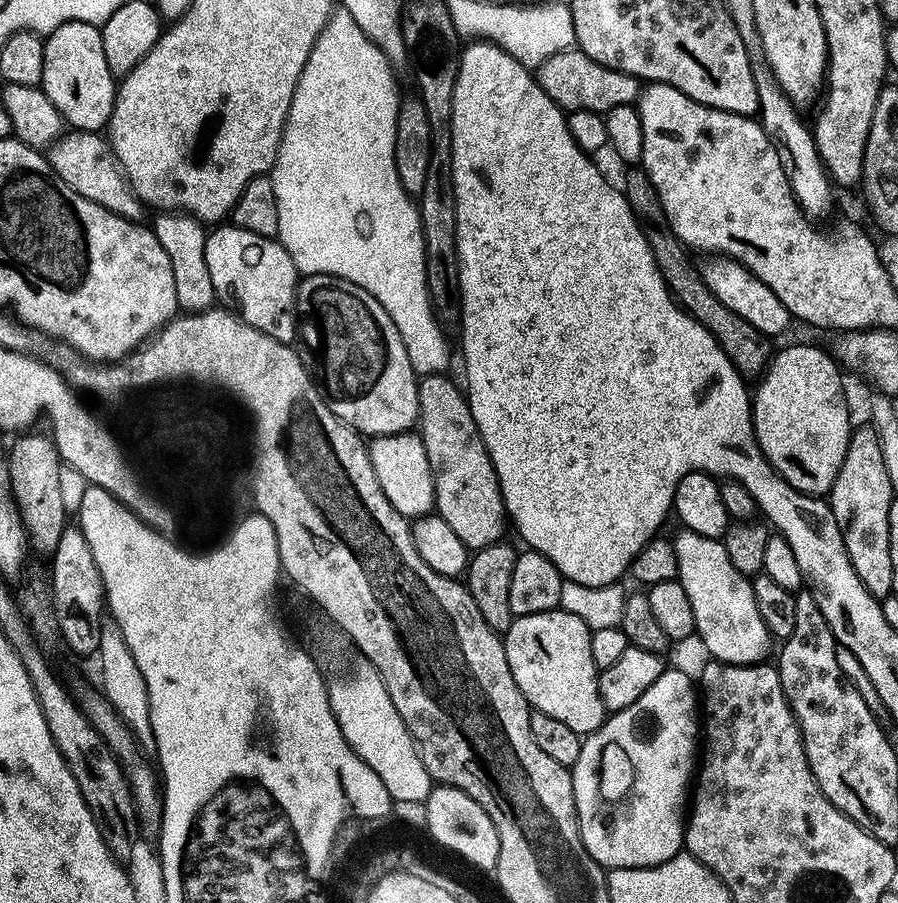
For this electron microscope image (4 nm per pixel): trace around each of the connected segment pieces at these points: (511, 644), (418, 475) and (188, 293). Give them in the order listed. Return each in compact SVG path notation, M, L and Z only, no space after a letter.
M563 610L517 616L502 636L510 674L529 705L581 734L597 732L606 719L600 677L590 658L591 637L582 618Z
M411 431L398 432L395 436L377 436L367 445L368 457L374 466L374 474L382 486L382 494L406 518L419 518L424 504L434 504L430 462L426 458L426 446L419 435Z
M166 210L156 214L152 229L162 242L162 250L170 258L170 267L174 269L174 294L176 306L181 313L204 312L217 303L216 287L210 278L210 266L206 266L207 231L200 221L176 210Z

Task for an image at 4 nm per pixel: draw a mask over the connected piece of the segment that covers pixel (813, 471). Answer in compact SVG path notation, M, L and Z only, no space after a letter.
M792 344L789 348L782 349L781 352L779 349L772 359L768 361L762 375L759 377L758 383L760 385L754 388L754 391L751 393L752 431L756 433L756 441L760 444L760 449L764 451L764 457L768 459L768 463L771 464L772 468L783 480L790 486L794 486L794 490L798 490L807 496L818 496L821 498L827 497L834 486L834 478L838 478L838 470L846 458L850 435L850 427L848 428L848 400L844 397L844 384L840 381L842 368L829 353L828 356L822 349L815 348L812 344Z

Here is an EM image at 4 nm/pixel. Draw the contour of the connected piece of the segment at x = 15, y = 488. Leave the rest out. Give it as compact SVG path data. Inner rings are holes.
M32 433L19 435L12 450L8 452L10 486L31 549L50 556L56 550L64 527L68 524L68 509L62 501L61 492L62 461L49 435Z

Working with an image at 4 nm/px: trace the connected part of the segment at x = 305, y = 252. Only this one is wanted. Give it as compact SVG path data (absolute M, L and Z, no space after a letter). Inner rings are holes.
M343 10L333 11L328 19L328 24L318 34L314 46L310 50L310 58L298 78L298 86L294 90L294 98L290 102L288 120L284 123L284 136L280 139L280 153L276 156L276 164L270 173L274 195L278 198L278 239L290 254L297 273L304 276L314 274L330 274L343 280L354 282L362 286L378 302L382 302L382 310L390 314L394 326L398 326L398 334L402 334L402 342L406 346L406 354L410 354L412 369L417 374L440 374L445 371L448 364L448 340L440 329L441 321L433 309L432 300L428 294L427 272L426 272L426 250L424 249L423 224L420 221L420 206L414 196L403 188L398 178L398 170L395 169L395 142L398 118L400 112L400 96L396 93L396 80L392 77L393 65L388 63L386 54L382 54L379 46L368 37L350 18L350 14Z

